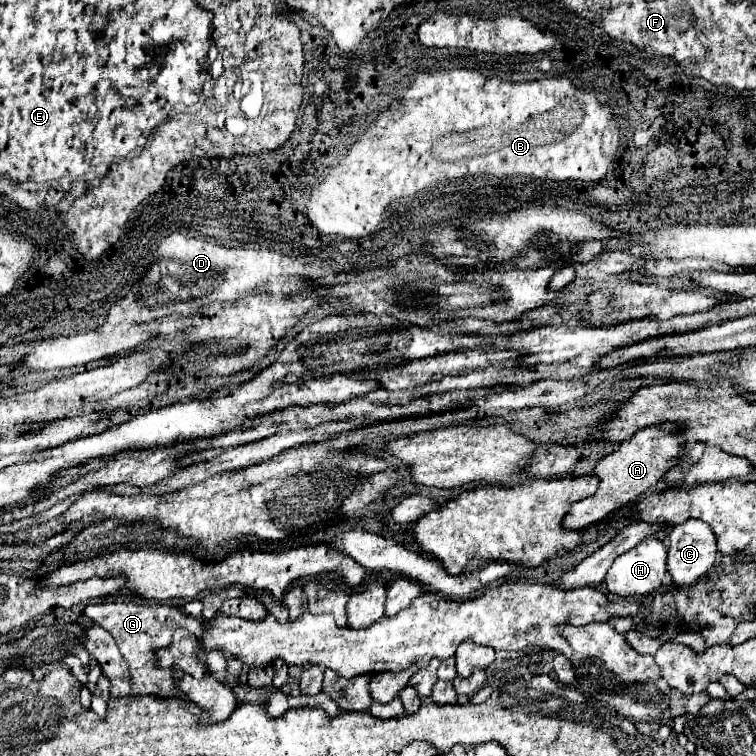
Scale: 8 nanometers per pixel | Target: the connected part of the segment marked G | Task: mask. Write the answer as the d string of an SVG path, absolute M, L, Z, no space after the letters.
M124 602L94 604L94 606L88 606L88 608L84 610L84 614L86 614L94 624L106 628L106 630L114 636L114 640L116 640L116 644L118 644L122 656L124 656L126 662L128 662L128 672L130 672L130 678L132 678L132 694L134 694L134 696L138 696L138 694L150 694L150 696L182 696L182 698L184 698L184 692L180 692L180 688L176 686L176 680L178 680L184 672L172 670L172 668L166 670L166 668L158 666L158 656L156 656L156 652L158 652L160 648L168 648L168 646L172 644L172 634L174 634L176 628L186 628L186 630L192 632L194 636L202 636L202 618L186 616L182 610L178 610L178 608L172 606L172 604L132 604L132 602L128 602L128 604L124 604Z

